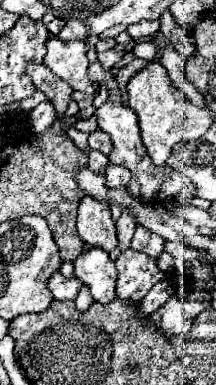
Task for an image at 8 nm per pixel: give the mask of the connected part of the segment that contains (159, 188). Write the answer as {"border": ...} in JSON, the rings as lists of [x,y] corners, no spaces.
{"border":[[[96,61],[94,65],[90,65],[90,73],[94,75],[94,81],[104,83],[108,89],[108,101],[96,109],[96,117],[98,117],[98,127],[110,135],[110,139],[114,141],[114,151],[110,153],[110,161],[114,165],[122,165],[128,167],[132,173],[132,179],[128,183],[128,193],[136,199],[142,199],[146,203],[166,203],[178,195],[186,195],[186,197],[194,197],[196,187],[190,183],[190,179],[186,179],[184,175],[168,169],[168,167],[156,167],[152,163],[152,159],[148,157],[148,151],[140,139],[140,127],[138,127],[138,117],[130,107],[124,107],[122,103],[122,95],[120,89],[114,81],[114,77],[110,75],[110,71],[102,71],[100,63]]]}

